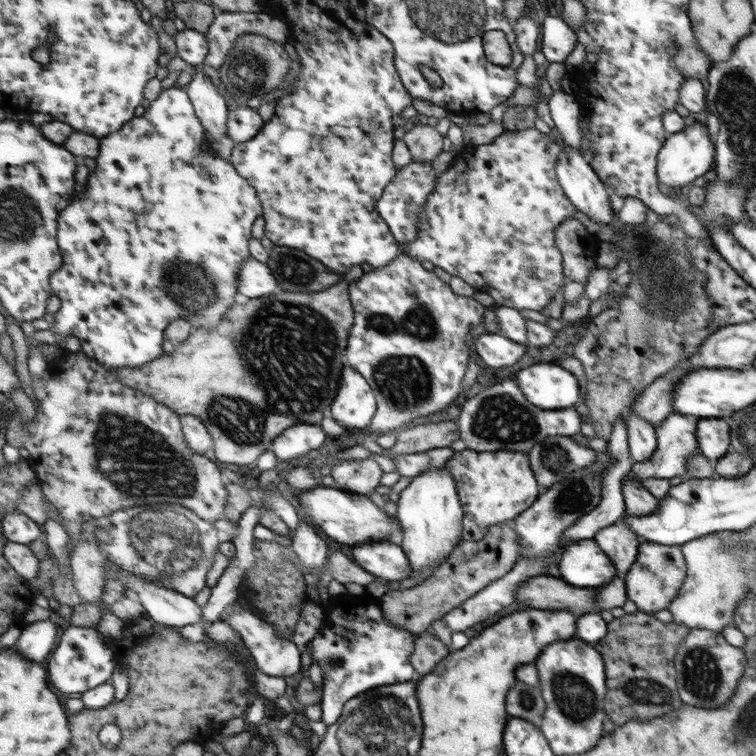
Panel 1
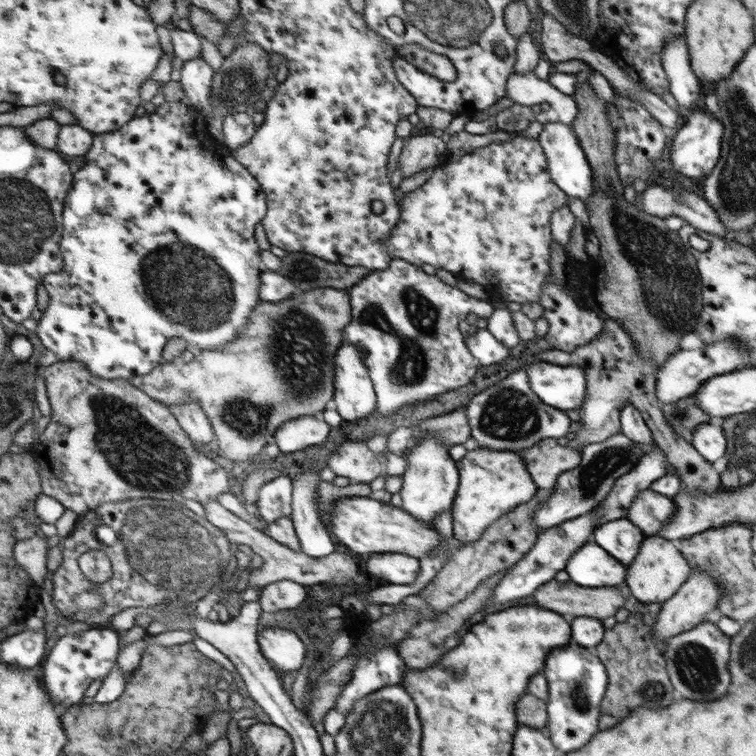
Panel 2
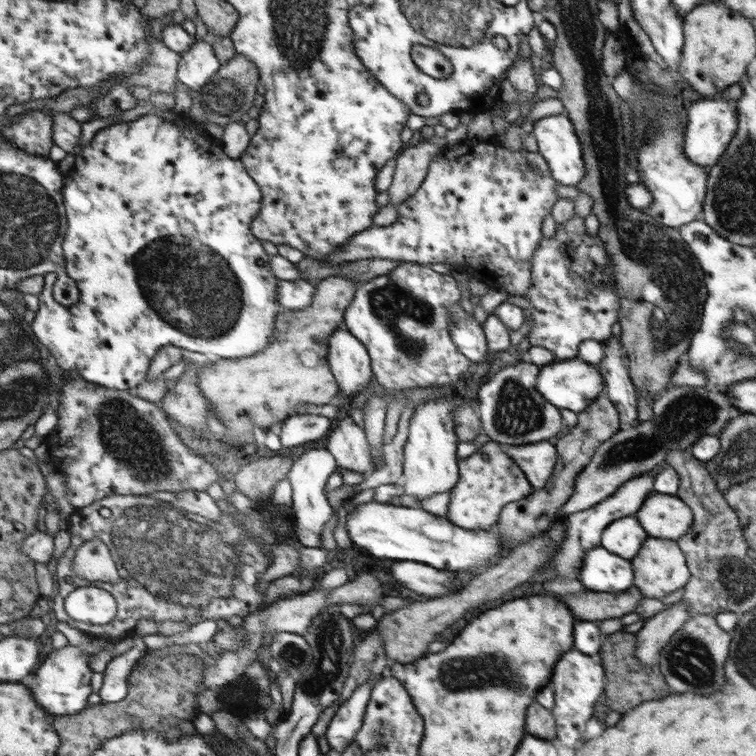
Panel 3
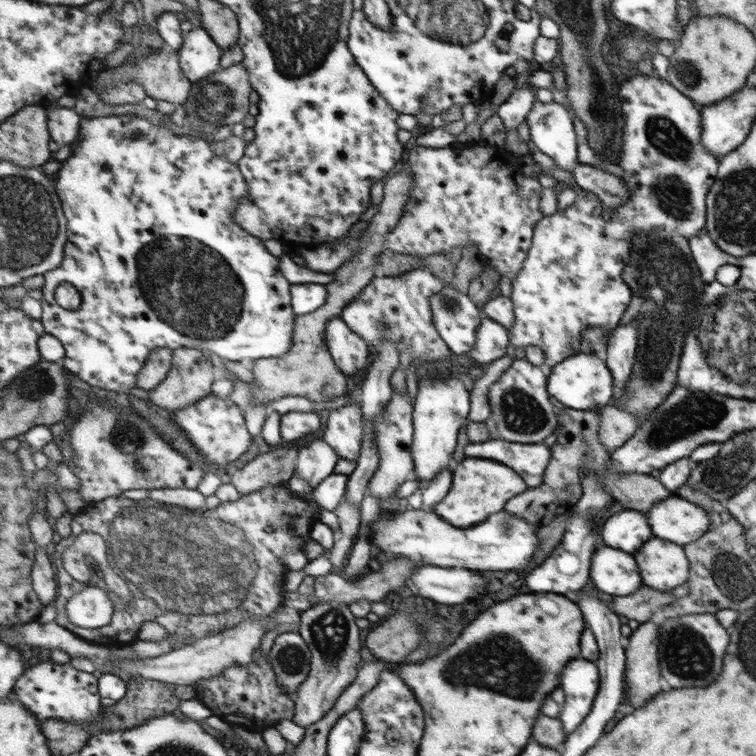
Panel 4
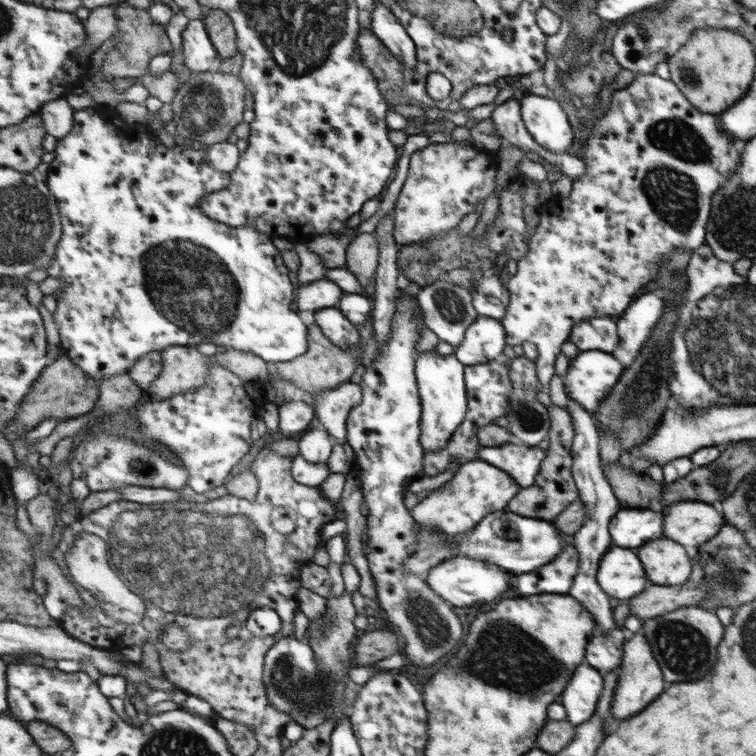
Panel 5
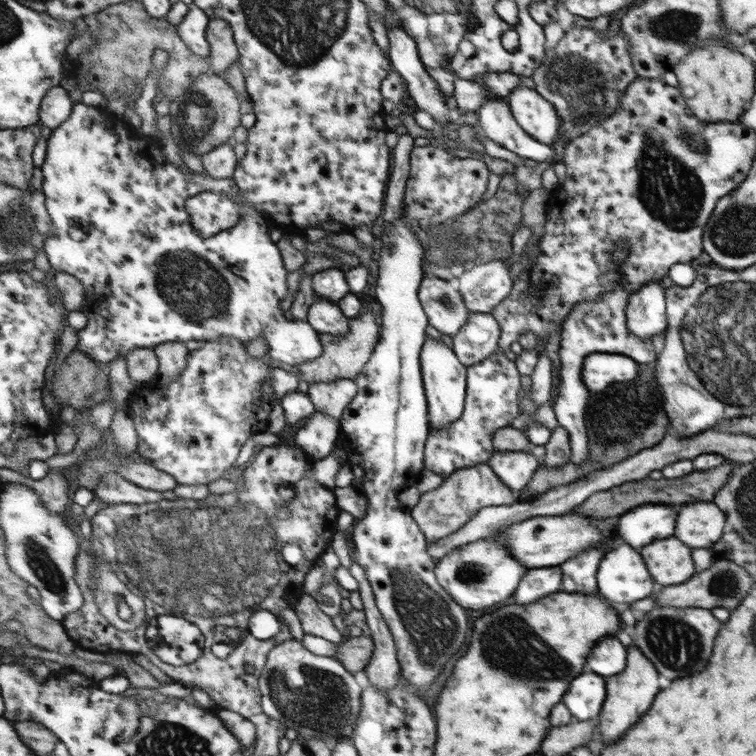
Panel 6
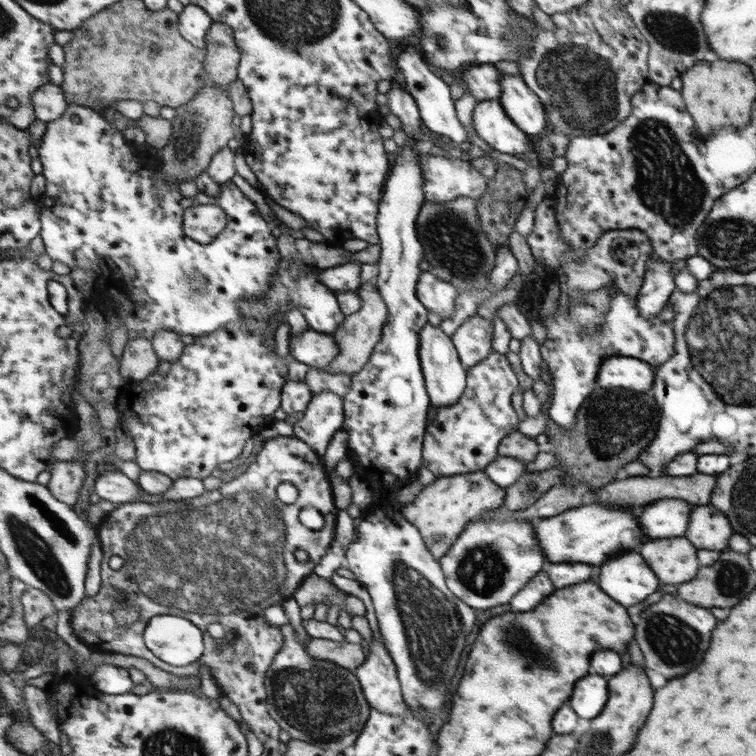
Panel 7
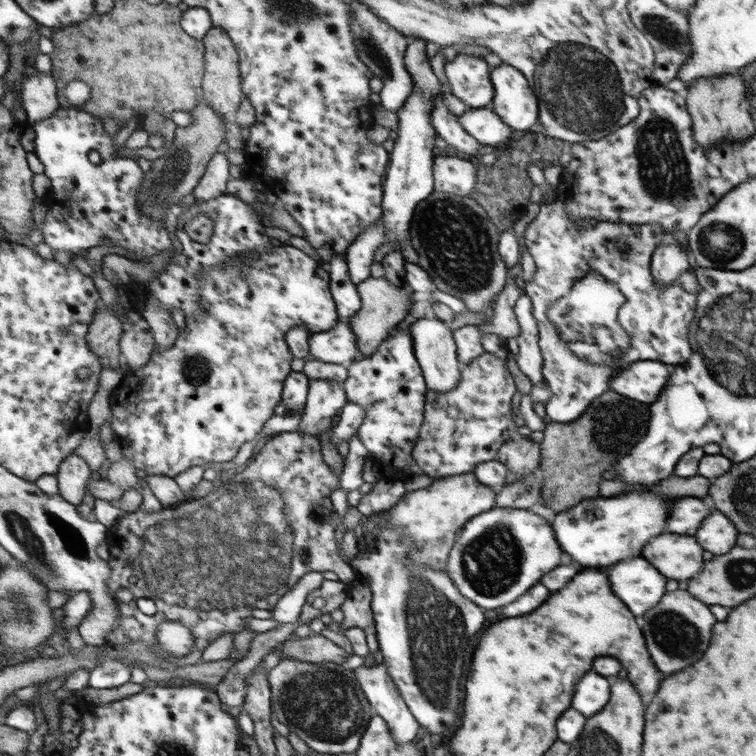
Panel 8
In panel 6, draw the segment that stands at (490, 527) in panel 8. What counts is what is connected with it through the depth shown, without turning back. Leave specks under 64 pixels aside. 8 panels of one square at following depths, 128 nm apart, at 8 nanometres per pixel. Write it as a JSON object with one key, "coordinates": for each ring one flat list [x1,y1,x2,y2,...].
{"coordinates":[[498,532,492,536,481,539,471,544,456,548,440,561,436,562,436,576,445,592,462,608,488,608,502,600,508,600,516,594,516,588,520,586,520,580,528,573,528,568,501,544]]}

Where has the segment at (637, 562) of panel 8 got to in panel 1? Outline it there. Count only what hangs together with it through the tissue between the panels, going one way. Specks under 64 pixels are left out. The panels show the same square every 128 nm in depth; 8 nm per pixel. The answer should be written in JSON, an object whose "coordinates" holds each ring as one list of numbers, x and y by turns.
{"coordinates":[[592,539,578,540,566,546,557,567,562,572,560,578,576,588,608,584,616,574,612,560]]}

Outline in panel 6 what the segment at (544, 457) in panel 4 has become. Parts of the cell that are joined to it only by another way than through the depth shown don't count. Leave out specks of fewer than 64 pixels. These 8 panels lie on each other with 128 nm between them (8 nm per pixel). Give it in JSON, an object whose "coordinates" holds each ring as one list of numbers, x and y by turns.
{"coordinates":[[495,450,493,458,489,460,490,468,501,477,504,484,509,485,515,493,521,492,522,488,532,480,534,472,541,466,531,452]]}

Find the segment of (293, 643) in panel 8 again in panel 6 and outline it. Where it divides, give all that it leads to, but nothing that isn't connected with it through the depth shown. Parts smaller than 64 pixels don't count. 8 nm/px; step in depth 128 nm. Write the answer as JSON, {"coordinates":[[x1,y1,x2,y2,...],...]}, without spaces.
{"coordinates":[[360,635,346,637,342,642,336,643,336,649,338,654,335,660,338,660,352,674,356,674,370,663,375,644,372,637]]}

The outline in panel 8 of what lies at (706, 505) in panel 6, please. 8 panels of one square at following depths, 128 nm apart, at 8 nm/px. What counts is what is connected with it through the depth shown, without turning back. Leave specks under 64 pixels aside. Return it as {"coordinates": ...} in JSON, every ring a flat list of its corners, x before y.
{"coordinates":[[715,508,712,514,701,524,700,531,697,532,698,540,706,551,715,555,725,555,732,551,732,546,736,541,736,526,725,513,720,513]]}

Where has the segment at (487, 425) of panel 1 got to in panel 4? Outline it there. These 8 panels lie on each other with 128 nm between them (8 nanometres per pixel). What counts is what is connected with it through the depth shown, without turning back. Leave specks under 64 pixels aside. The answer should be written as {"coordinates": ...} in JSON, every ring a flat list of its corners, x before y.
{"coordinates":[[525,358,516,359,504,373,489,386,490,418,496,422,496,430,507,441,522,444,536,444,548,438,559,428,554,404,546,394,546,373]]}

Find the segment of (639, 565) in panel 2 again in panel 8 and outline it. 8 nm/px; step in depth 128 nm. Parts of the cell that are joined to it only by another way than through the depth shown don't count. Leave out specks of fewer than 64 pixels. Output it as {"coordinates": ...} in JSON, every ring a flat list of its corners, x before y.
{"coordinates":[[666,534,646,548,646,560,656,562,672,580,688,580,702,570,702,548,694,536]]}

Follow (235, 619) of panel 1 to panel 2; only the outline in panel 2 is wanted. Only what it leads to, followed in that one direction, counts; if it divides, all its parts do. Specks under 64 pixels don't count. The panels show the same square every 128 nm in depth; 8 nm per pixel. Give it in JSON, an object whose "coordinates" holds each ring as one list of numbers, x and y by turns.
{"coordinates":[[262,627,261,648,270,665,282,673,296,672,304,666,307,639,297,632,278,627]]}

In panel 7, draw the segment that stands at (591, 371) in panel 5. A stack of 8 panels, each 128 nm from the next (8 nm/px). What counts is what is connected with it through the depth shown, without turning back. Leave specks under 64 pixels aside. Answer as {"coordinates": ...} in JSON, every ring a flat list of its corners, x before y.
{"coordinates":[[625,356,608,357,602,361,596,382,602,388,622,388,638,394,650,392,657,380,656,367,644,360]]}

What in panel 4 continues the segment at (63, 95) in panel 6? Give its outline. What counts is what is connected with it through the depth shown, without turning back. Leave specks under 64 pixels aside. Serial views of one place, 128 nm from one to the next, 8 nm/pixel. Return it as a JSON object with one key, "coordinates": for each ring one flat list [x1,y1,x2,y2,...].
{"coordinates":[[56,107,49,109,49,127,53,140,60,145,68,145,78,140,82,132,83,116,75,109]]}

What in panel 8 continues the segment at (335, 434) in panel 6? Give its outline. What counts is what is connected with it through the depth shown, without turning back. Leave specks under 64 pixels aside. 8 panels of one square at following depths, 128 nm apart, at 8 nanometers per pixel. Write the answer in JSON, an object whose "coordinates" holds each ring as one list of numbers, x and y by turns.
{"coordinates":[[310,380,309,400,298,430,304,432,304,434,310,434,311,437,320,437,324,430,332,428,332,424,336,423,342,408,348,402,343,384,340,382,334,382,334,380]]}

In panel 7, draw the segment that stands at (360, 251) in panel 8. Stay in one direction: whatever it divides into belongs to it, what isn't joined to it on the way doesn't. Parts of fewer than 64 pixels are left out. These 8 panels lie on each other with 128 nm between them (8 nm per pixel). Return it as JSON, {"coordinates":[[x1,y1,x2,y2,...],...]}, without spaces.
{"coordinates":[[348,262,338,267,321,269,318,276,335,294,346,290,360,291,363,285,360,278,361,262]]}

